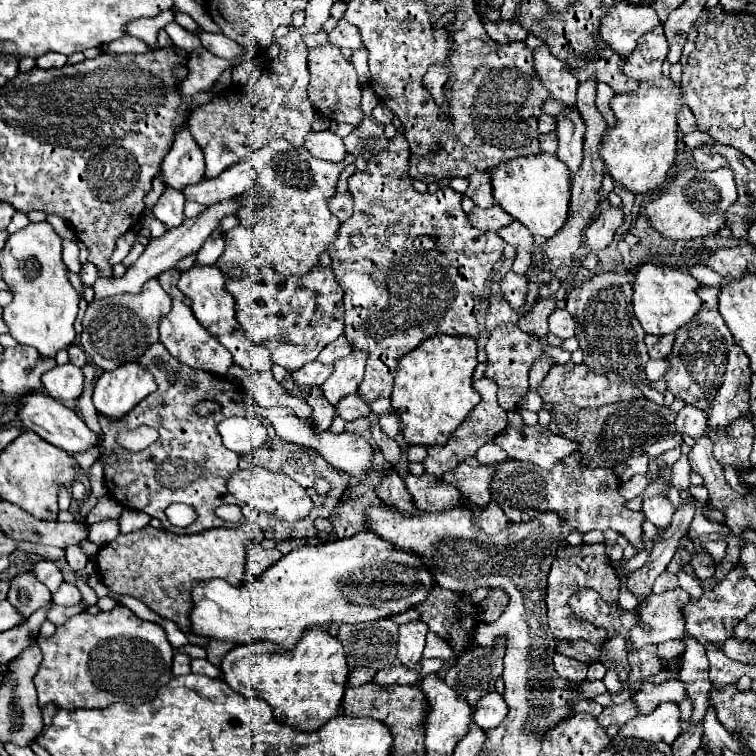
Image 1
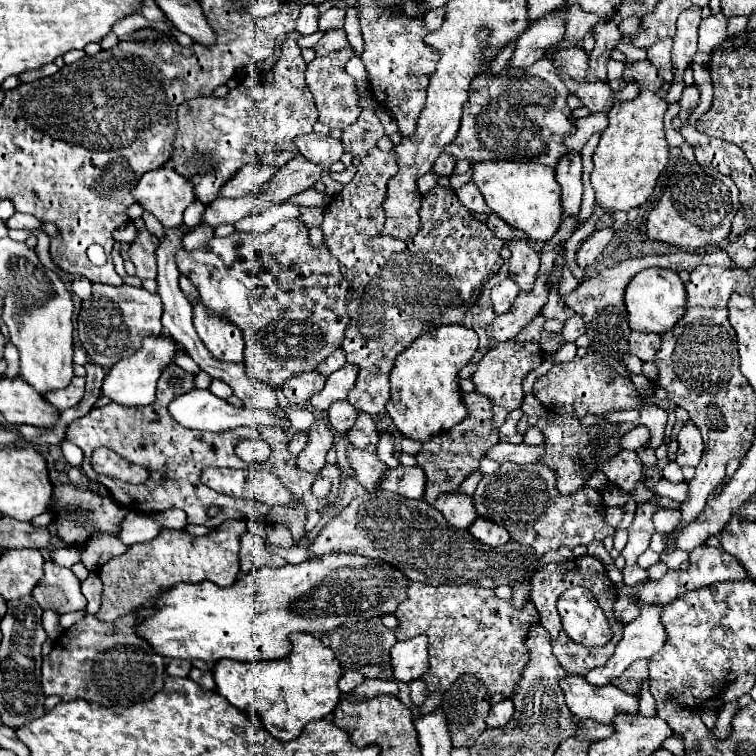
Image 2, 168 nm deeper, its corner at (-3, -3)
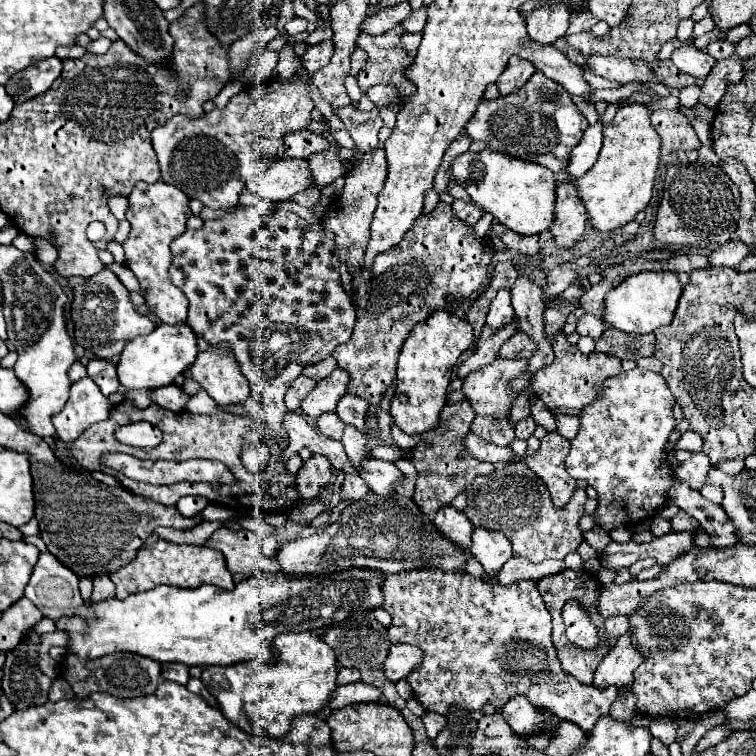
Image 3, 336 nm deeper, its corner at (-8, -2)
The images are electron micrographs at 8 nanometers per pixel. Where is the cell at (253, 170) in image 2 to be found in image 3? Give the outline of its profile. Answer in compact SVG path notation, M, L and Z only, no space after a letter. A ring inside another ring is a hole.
M282 158L270 164L264 174L246 180L246 188L268 202L290 200L294 194L312 188L312 172L308 160Z

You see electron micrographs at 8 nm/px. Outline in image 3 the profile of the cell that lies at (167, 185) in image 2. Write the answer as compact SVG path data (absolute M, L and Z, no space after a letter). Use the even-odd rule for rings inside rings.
M136 182L134 190L128 196L128 210L126 220L130 222L132 230L130 236L122 242L124 246L124 264L134 272L140 282L140 294L146 300L146 306L152 314L164 324L180 324L186 322L188 300L184 298L182 290L172 286L168 278L168 268L172 264L170 242L186 230L186 220L192 216L188 208L188 198L184 192L176 190L176 186L156 182Z

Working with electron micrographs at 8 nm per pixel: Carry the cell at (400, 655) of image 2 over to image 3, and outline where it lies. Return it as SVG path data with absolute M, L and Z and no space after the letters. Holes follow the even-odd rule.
M392 644L382 664L384 676L392 682L398 682L406 678L420 664L420 658L422 658L420 648L412 644Z

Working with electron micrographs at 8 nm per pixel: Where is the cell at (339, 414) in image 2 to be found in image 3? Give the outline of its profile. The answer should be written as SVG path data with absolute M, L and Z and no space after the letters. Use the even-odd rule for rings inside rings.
M324 414L316 420L316 426L320 430L320 434L332 438L332 440L340 440L342 438L342 430L344 430L344 422L340 422L340 418L336 418L336 414Z

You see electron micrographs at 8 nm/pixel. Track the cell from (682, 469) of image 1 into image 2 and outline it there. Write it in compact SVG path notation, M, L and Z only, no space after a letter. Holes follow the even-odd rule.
M667 463L661 473L663 473L663 477L669 479L671 483L683 483L683 481L685 481L685 477L683 477L683 473L681 473L681 467L679 467L677 463Z

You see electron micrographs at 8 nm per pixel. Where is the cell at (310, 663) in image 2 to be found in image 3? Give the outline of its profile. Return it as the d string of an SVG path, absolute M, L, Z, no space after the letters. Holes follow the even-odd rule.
M288 632L274 638L274 658L268 664L250 660L232 666L208 666L202 670L202 682L216 698L220 712L240 730L256 736L280 738L288 732L288 724L296 714L318 714L326 708L330 694L336 690L336 656L334 650L312 632Z

